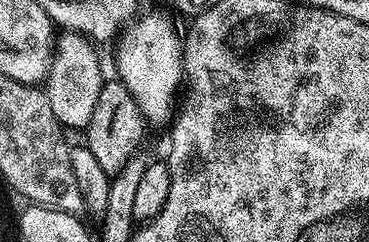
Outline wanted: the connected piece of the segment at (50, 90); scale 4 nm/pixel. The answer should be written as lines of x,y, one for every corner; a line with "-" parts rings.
61,32
56,35
53,58
49,61
49,73
43,89
47,100
51,104
51,112
55,112
55,120
59,120
62,127
70,131
84,131
91,120
91,112
95,112
95,103
99,101
99,92
105,85
106,75
101,75
101,58
97,55
98,47
85,35
74,32

